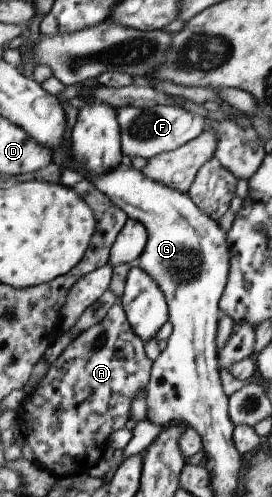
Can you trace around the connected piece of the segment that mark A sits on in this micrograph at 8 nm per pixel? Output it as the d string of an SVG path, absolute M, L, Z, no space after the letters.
M115 304L99 323L77 334L49 364L44 378L25 396L16 410L23 442L32 450L32 460L36 464L57 479L89 474L89 470L101 459L109 434L125 426L129 419L130 403L149 381L151 360L145 355L143 345L131 331L121 305Z

